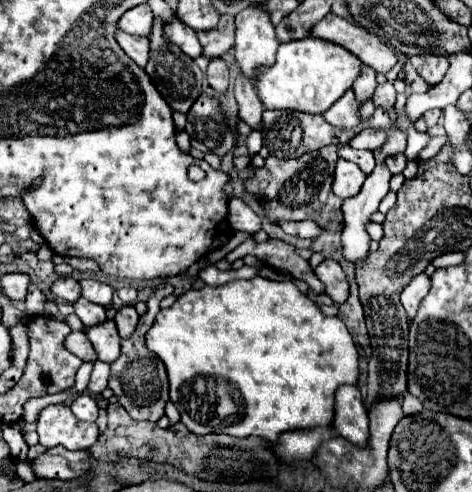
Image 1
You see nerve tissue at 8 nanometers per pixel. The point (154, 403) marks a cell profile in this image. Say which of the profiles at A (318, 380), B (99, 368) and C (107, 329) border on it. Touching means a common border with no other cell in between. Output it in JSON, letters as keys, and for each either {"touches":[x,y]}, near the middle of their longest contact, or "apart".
{"A":{"touches":[157,354]},"B":{"touches":[109,375]},"C":{"touches":[119,354]}}

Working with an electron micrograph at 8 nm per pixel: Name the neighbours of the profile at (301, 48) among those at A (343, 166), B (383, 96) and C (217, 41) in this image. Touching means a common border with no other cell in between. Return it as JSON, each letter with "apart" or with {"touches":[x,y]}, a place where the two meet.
{"A":"apart","B":"apart","C":"apart"}

